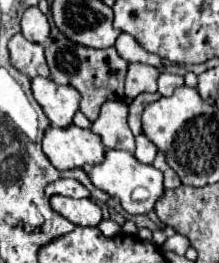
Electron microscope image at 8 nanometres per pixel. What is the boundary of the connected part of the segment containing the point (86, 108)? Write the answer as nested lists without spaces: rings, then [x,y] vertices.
[[[57,37],[45,43],[45,57],[51,69],[51,79],[59,85],[71,85],[81,93],[81,113],[89,121],[95,121],[99,117],[99,109],[105,101],[111,101],[111,99],[123,101],[125,97],[123,85],[125,85],[129,63],[117,55],[115,47],[93,49],[79,43],[75,45],[75,41],[67,37]]]

